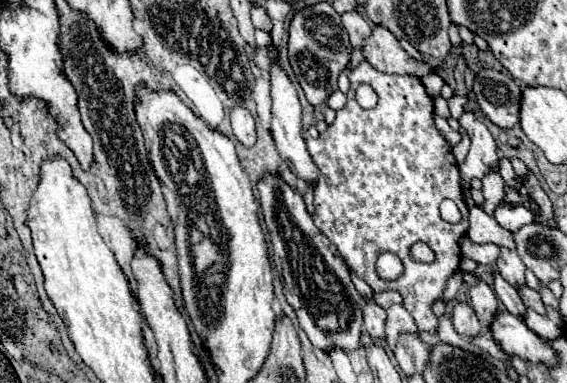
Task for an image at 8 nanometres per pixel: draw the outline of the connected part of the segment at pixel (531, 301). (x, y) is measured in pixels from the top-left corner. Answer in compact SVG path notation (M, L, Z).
M518 285L516 289L518 289L518 295L520 295L520 299L524 301L524 305L526 305L528 309L534 309L534 311L536 311L536 313L540 313L540 315L544 315L544 313L546 313L544 303L542 303L542 299L540 299L538 291L530 289L528 285Z

